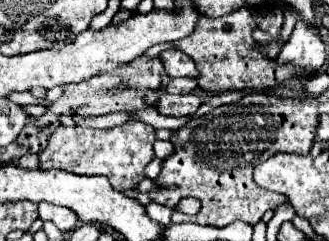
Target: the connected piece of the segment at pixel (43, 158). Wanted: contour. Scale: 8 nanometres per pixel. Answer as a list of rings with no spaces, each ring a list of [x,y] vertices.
[[[127,120],[121,126],[95,130],[81,126],[59,126],[47,140],[43,152],[39,152],[39,168],[41,170],[65,170],[83,176],[107,176],[111,186],[117,190],[133,190],[145,178],[145,166],[155,158],[153,142],[155,128],[141,120]]]

